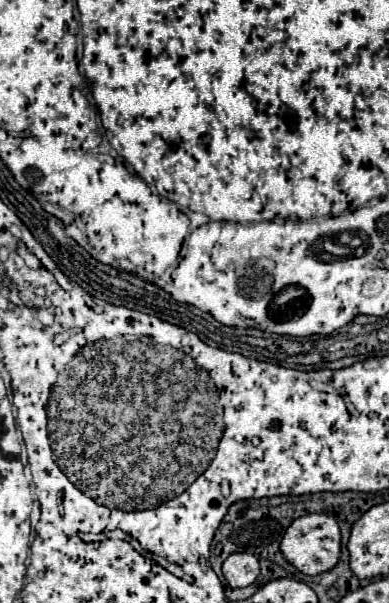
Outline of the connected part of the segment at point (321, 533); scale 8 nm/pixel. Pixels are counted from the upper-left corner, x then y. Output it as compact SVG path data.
M305 514L301 518L295 518L285 530L279 548L285 560L293 564L299 572L311 574L311 576L327 572L337 564L339 550L341 550L341 532L339 532L337 520L327 514Z

